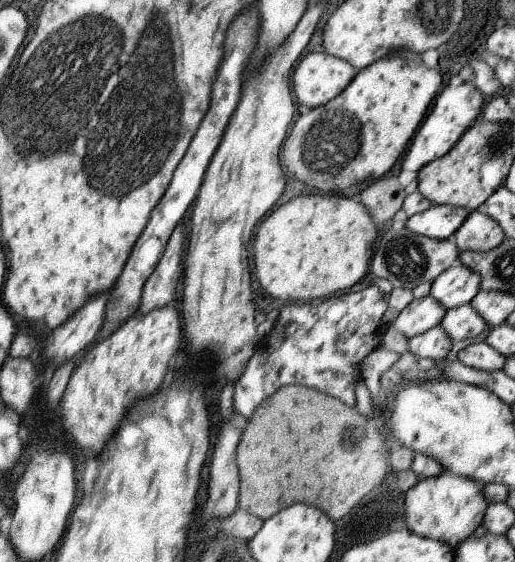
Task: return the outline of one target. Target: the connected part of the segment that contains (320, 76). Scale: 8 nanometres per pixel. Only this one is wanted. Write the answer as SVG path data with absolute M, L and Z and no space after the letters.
M326 51L309 53L293 71L293 93L303 110L336 98L358 74L351 64Z

